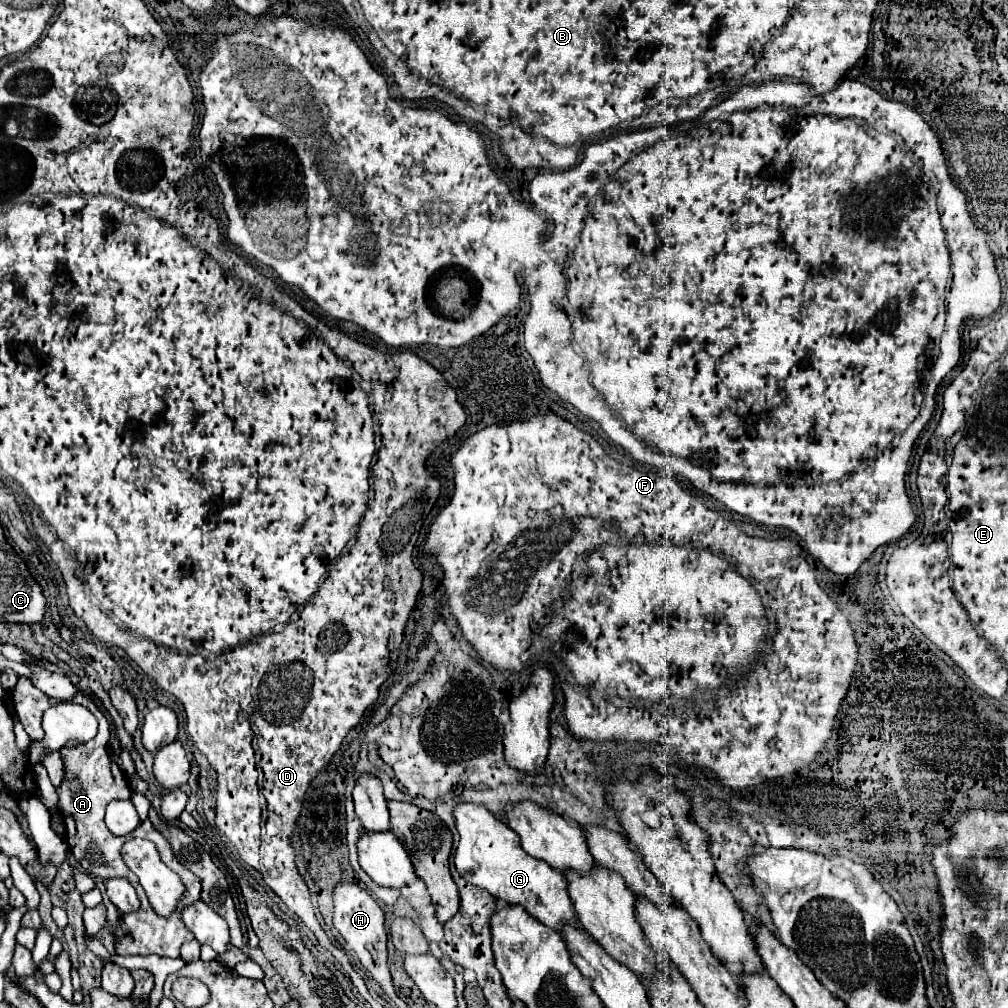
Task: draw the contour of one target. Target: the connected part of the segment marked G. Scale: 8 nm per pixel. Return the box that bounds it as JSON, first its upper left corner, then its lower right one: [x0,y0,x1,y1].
[454,803,582,933]

